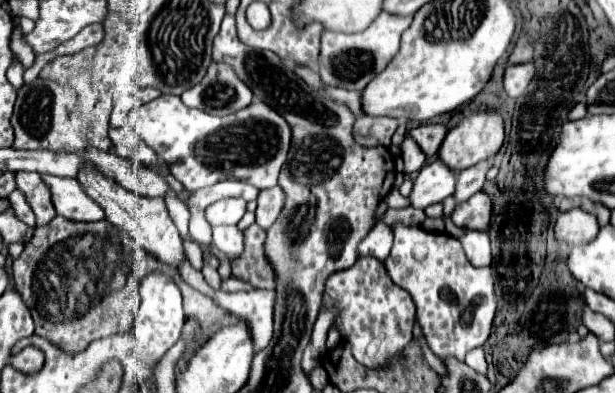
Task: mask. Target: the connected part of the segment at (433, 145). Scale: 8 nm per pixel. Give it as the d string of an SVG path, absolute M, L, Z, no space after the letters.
M421 124L409 132L409 136L419 144L419 148L425 152L425 156L435 156L443 138L445 138L445 126L441 124Z

